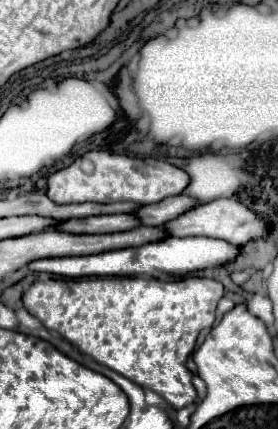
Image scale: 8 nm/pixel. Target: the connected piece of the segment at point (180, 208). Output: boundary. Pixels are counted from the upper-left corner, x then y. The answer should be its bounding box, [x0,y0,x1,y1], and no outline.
[133,196,197,226]

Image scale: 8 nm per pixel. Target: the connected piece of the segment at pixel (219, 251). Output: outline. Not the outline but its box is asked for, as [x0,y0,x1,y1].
[29,236,239,278]

